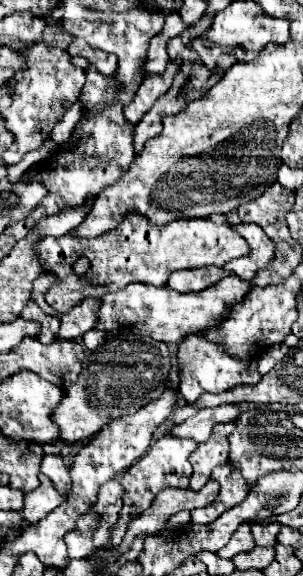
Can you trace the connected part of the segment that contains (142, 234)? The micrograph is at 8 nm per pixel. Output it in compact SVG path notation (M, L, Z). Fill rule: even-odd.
M128 214L114 230L96 238L76 238L66 234L62 238L46 236L34 244L34 252L40 260L40 266L46 272L52 272L58 282L48 288L44 300L60 314L68 312L84 300L84 296L92 296L92 286L102 286L108 292L116 292L126 288L132 282L144 282L152 286L166 286L168 276L174 270L182 268L204 268L204 266L224 266L228 260L246 256L250 252L246 240L232 230L226 222L212 222L202 218L192 220L174 220L166 226L156 226L142 216ZM86 256L90 260L90 272L84 276L74 274L74 262Z

